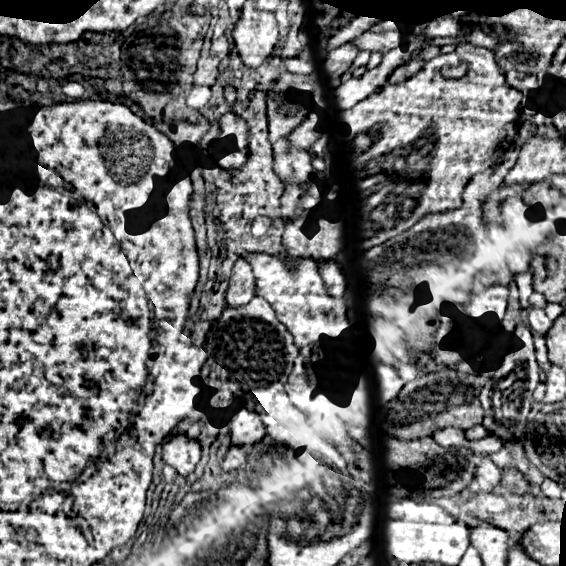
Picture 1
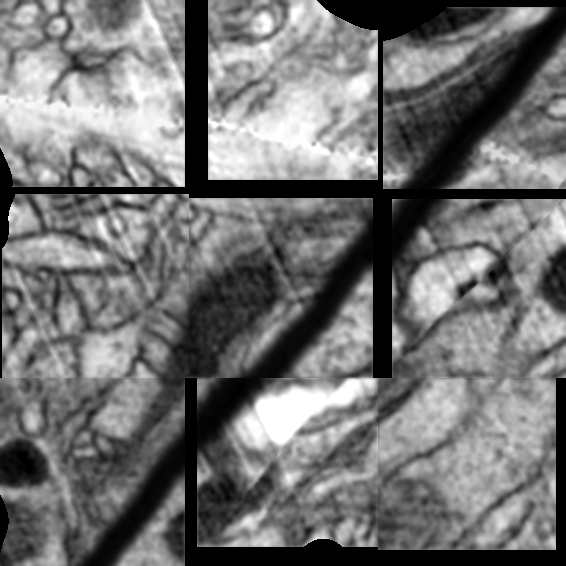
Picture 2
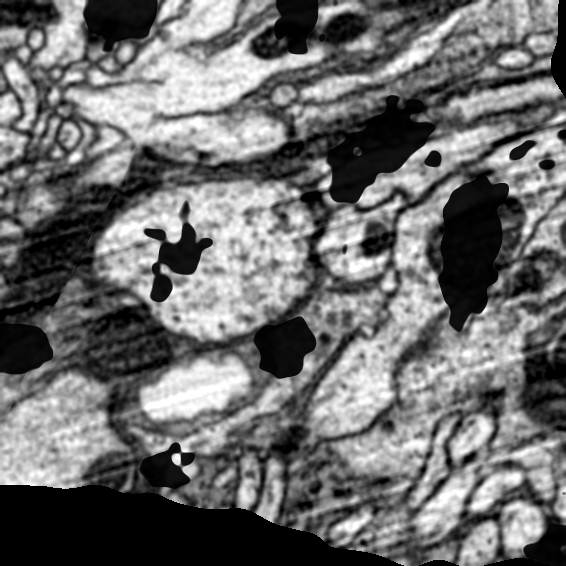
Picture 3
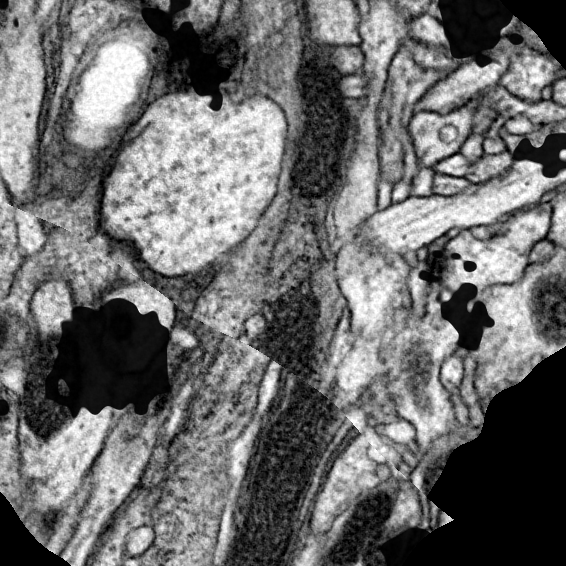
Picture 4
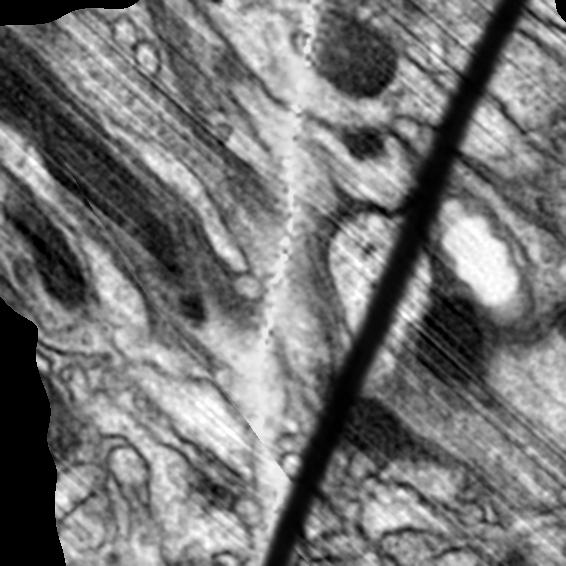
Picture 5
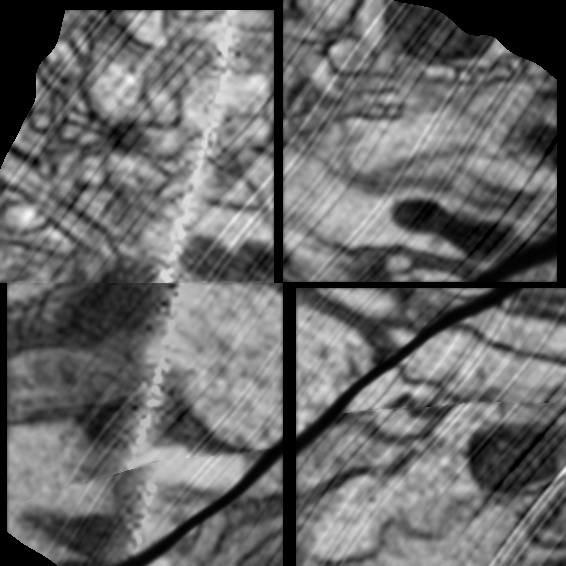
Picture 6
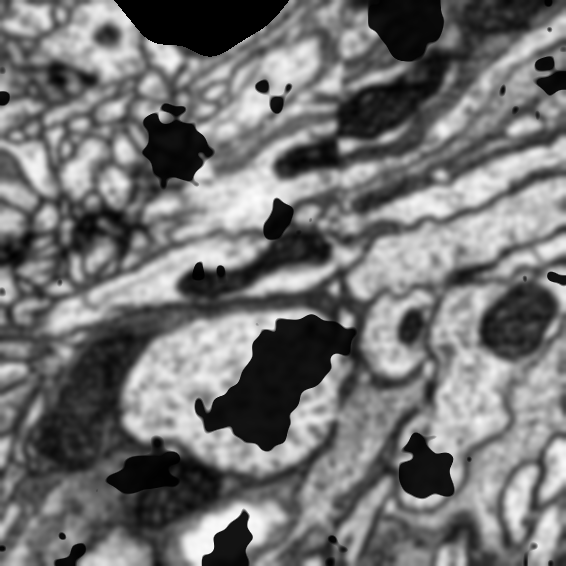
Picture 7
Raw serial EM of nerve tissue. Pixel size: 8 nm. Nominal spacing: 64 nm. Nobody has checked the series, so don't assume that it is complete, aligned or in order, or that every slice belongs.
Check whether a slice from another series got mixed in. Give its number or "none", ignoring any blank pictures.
1

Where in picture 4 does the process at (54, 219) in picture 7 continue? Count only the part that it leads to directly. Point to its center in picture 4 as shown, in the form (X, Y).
(456, 166)

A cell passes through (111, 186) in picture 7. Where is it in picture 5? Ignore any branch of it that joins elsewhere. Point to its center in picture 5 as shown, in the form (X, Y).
(202, 415)

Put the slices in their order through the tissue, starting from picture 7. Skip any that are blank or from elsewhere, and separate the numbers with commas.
7, 6, 3, 5, 2, 4

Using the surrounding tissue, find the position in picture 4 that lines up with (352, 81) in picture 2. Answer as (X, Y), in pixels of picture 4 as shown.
(358, 381)

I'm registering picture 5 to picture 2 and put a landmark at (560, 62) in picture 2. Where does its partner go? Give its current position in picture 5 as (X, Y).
(102, 61)

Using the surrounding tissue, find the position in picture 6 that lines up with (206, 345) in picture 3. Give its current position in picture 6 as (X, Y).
(218, 442)

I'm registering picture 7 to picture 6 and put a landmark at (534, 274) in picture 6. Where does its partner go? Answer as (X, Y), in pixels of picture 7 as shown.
(475, 132)

